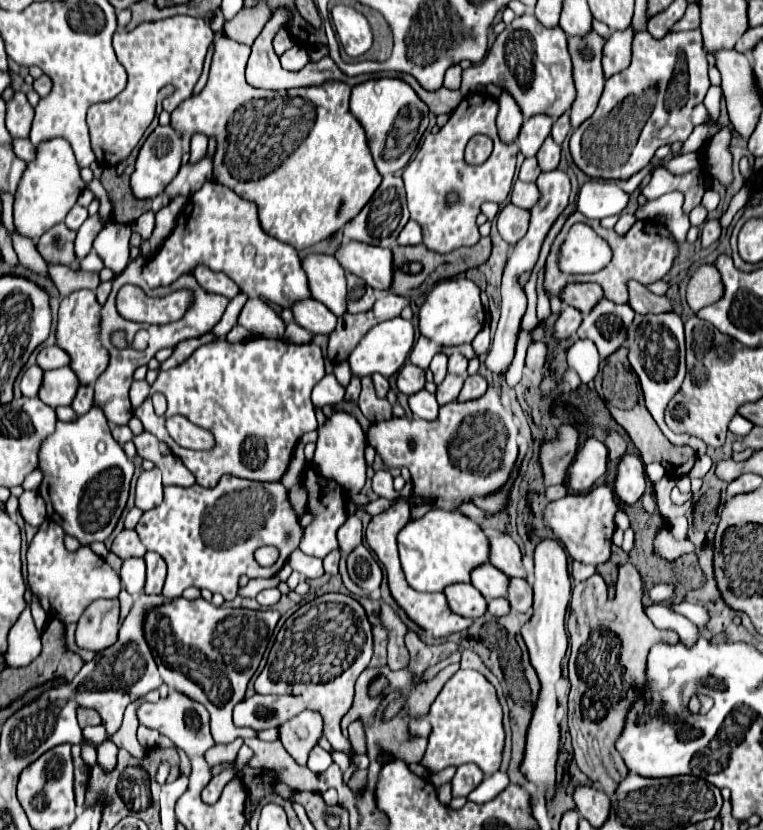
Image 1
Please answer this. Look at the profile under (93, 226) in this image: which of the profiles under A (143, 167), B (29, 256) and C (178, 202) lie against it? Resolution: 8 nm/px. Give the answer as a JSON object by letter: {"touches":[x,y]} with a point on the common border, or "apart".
{"A":"apart","B":"apart","C":"apart"}

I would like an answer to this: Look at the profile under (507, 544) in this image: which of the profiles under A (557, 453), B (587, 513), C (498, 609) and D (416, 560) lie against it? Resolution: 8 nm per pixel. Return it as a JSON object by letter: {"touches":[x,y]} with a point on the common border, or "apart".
{"A":"apart","B":"apart","C":"apart","D":{"touches":[487,548]}}

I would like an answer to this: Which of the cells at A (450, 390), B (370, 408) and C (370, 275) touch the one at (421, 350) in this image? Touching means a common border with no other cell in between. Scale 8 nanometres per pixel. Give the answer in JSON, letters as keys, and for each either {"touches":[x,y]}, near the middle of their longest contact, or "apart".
{"A":"apart","B":"apart","C":"apart"}

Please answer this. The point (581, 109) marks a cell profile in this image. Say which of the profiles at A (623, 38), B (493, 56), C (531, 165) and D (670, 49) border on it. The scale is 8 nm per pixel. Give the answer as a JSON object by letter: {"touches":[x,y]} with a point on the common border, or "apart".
{"A":{"touches":[601,61]},"B":{"touches":[571,73]},"C":"apart","D":{"touches":[595,107]}}

